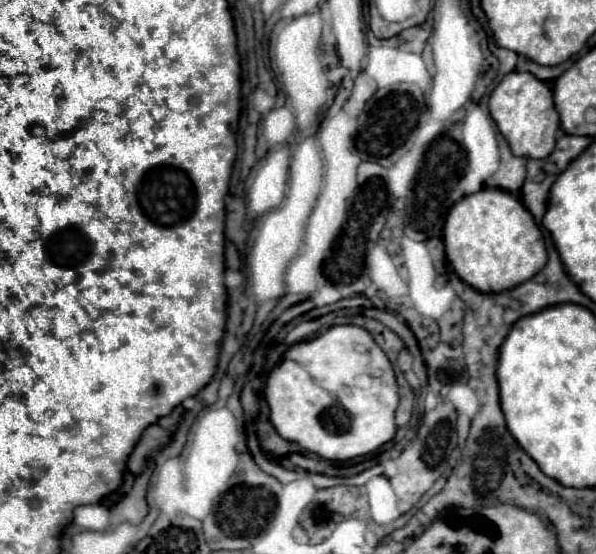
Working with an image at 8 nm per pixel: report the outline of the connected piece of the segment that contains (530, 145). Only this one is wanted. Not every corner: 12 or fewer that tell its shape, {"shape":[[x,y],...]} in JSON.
{"shape":[[509,72],[489,112],[515,156],[551,154],[553,92]]}

